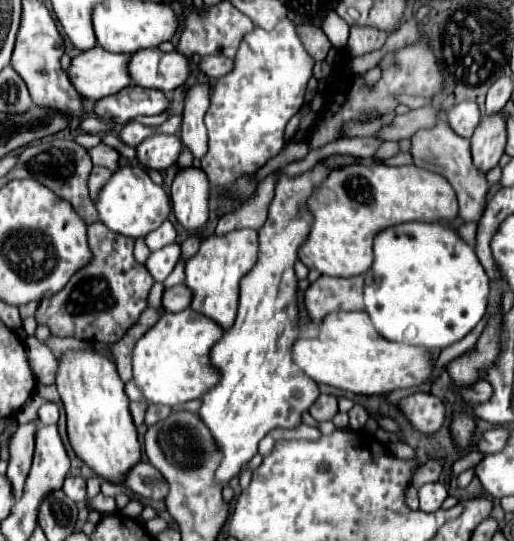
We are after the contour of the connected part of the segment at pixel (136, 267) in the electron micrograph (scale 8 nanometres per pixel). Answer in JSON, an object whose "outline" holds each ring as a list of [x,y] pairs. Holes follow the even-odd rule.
{"outline":[[[102,222],[88,226],[88,244],[92,258],[70,282],[54,296],[40,302],[36,320],[46,324],[54,336],[72,336],[88,342],[118,342],[148,308],[148,294],[154,278],[144,264],[134,258],[134,238],[110,232]],[[106,246],[112,250],[106,252]]]}

